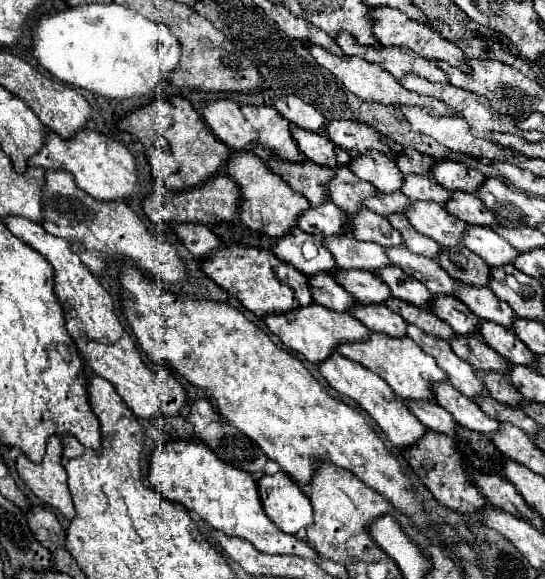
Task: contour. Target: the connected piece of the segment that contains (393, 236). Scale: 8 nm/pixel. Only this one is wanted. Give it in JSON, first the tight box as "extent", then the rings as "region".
{"extent":[350,208,404,248],"region":[[[368,208],[360,210],[358,214],[352,214],[350,226],[354,238],[360,242],[376,242],[384,248],[404,246],[404,238],[400,236],[400,232],[396,232],[396,228],[392,228],[392,224],[388,224],[384,216],[378,216]]]}

